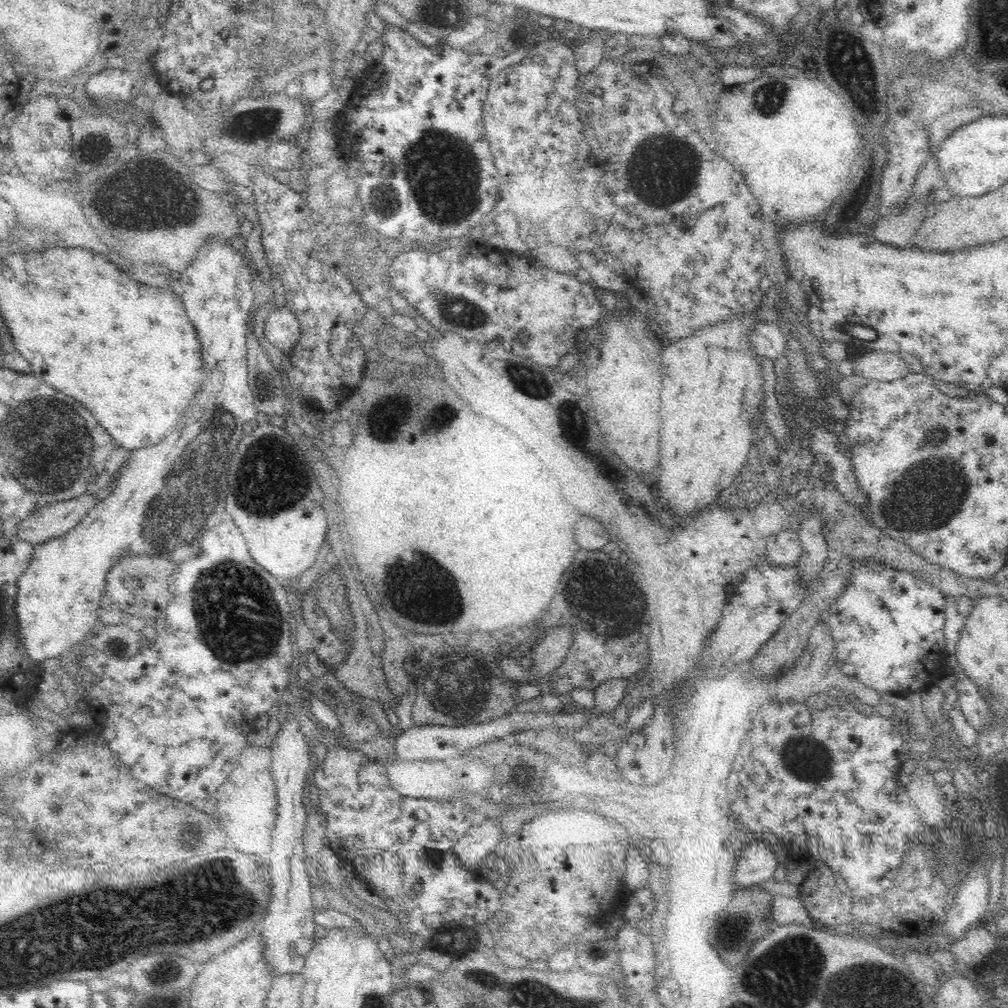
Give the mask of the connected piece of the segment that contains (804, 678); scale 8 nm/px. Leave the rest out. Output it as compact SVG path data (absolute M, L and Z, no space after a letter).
M822 616L811 630L806 652L802 654L802 657L792 672L784 675L770 688L769 698L777 700L778 703L786 703L786 700L793 700L796 703L805 703L808 696L826 692L826 690L836 688L836 686L854 692L859 686L859 683L840 672L836 661L836 652L834 652L835 643L832 638L834 637L832 637L830 627Z

